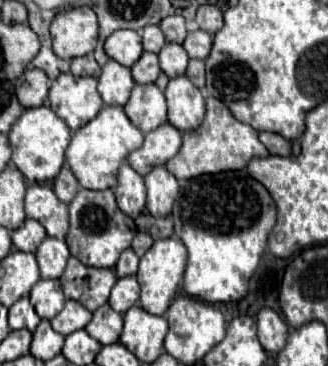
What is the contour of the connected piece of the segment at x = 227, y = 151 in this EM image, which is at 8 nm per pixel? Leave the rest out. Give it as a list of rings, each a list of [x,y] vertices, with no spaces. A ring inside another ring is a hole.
[[[207,98],[207,114],[203,124],[197,130],[183,134],[183,146],[181,150],[165,164],[165,168],[177,178],[195,178],[201,174],[213,174],[213,172],[227,172],[227,170],[243,170],[251,158],[267,156],[267,148],[259,142],[257,130],[249,124],[239,122],[233,118],[229,108],[217,100]]]

